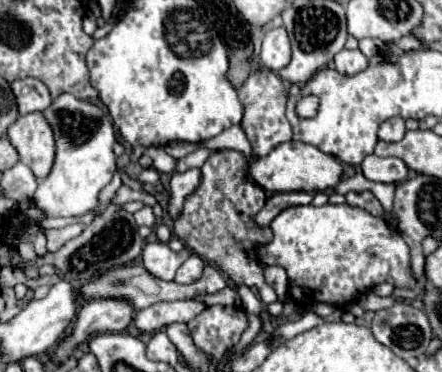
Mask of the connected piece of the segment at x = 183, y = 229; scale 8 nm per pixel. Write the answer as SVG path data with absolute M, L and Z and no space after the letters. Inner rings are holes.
M213 151L201 167L199 187L185 199L181 215L175 219L175 235L187 243L191 251L217 265L235 285L257 287L261 301L275 303L279 301L273 287L263 279L263 269L257 259L257 245L269 243L273 233L271 227L259 227L255 215L265 207L267 195L259 185L249 185L245 173L247 159L239 151ZM225 179L223 189L215 189L213 183Z

